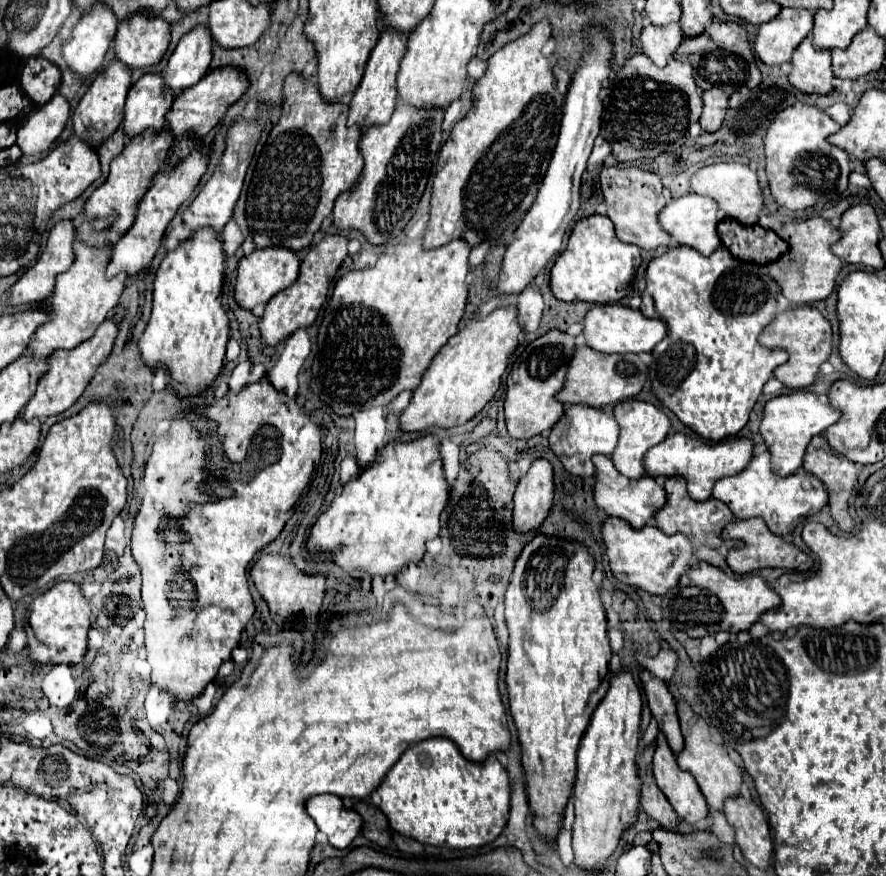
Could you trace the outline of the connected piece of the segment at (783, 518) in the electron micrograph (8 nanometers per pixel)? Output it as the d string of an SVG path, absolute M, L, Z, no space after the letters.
M761 453L751 459L745 471L733 477L723 477L715 483L713 497L725 501L737 519L761 517L767 521L775 535L789 535L803 517L819 513L827 505L827 489L823 481L815 479L811 473L795 473L789 477L779 477L771 471L771 453Z

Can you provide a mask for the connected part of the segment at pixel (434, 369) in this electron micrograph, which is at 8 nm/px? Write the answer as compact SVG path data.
M515 305L497 307L489 315L467 321L467 325L461 327L461 331L457 331L431 361L409 407L399 417L401 429L425 431L433 425L455 427L469 421L495 397L501 385L501 375L509 363L509 355L517 349L521 333L519 309Z

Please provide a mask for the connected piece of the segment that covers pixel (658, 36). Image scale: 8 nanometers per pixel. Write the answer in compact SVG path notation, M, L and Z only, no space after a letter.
M669 23L663 27L645 25L641 31L643 53L657 65L663 67L673 57L679 43L683 43L683 31L679 23Z

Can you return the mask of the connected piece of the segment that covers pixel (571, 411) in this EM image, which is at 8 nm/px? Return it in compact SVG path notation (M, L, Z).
M571 405L565 409L559 423L553 427L549 435L549 445L553 453L561 459L567 473L577 477L595 477L595 465L591 461L593 455L603 453L609 455L615 451L615 445L619 441L619 425L617 421L607 415L603 409L593 409L587 405Z

